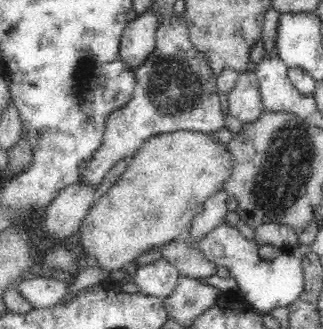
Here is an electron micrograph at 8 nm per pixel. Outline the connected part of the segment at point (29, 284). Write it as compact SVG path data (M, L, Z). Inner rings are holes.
M32 275L19 282L18 288L20 295L30 302L32 308L48 308L60 301L68 286L56 278Z

